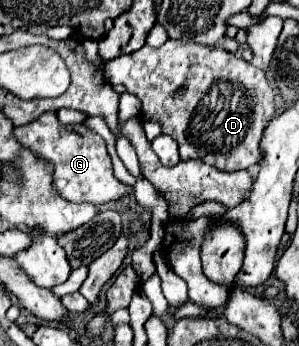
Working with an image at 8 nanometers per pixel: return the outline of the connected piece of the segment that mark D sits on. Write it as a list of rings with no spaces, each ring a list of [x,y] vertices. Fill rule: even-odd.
[[[168,40],[160,48],[144,46],[132,54],[124,54],[106,62],[104,76],[108,78],[108,82],[124,84],[130,94],[142,100],[142,122],[160,122],[162,134],[168,134],[178,142],[180,160],[202,160],[204,164],[210,164],[224,172],[250,168],[262,160],[260,142],[262,132],[266,130],[274,114],[274,92],[266,80],[264,70],[252,66],[244,58],[224,48],[206,48],[200,44]],[[182,84],[186,84],[188,90],[184,96],[176,96]]]

